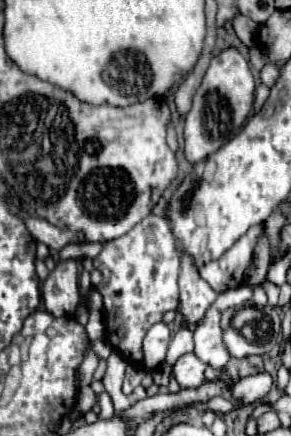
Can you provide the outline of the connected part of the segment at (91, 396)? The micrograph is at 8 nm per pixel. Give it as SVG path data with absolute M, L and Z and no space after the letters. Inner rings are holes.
M82 386L80 392L78 392L78 398L76 398L76 408L80 412L88 412L94 406L94 402L96 402L94 390L90 386Z

